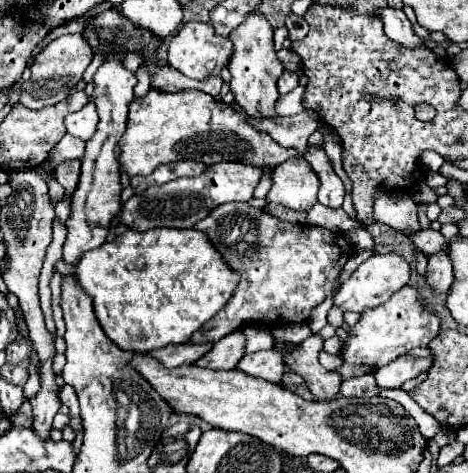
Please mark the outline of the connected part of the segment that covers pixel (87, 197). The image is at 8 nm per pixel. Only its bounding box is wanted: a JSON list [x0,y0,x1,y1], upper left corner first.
[63,55,137,265]

